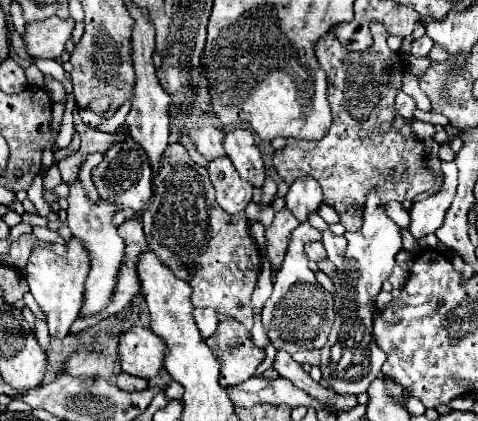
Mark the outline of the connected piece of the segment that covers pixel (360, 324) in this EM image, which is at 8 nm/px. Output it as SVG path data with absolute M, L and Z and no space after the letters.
M379 188L371 190L367 196L367 202L363 206L363 226L357 232L345 232L347 238L347 250L345 250L345 260L343 264L337 268L337 276L333 276L333 284L337 288L335 292L335 324L329 332L329 342L325 344L325 348L321 350L323 356L323 364L321 364L321 372L323 378L329 380L331 388L337 394L361 394L367 392L371 380L375 380L381 372L381 366L385 362L383 350L375 344L375 336L373 336L373 304L371 300L379 294L381 284L389 278L393 266L395 266L395 254L401 250L401 228L387 216L387 208L385 204L379 202L381 192Z

